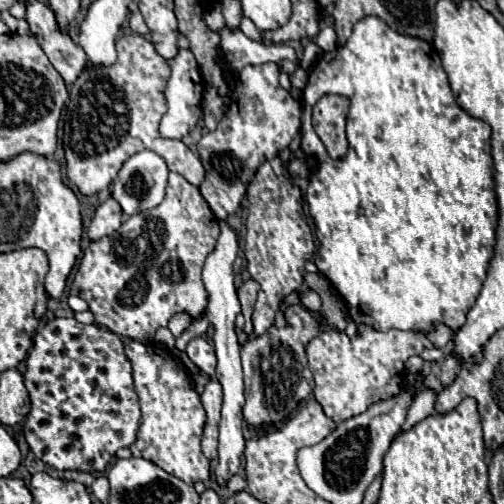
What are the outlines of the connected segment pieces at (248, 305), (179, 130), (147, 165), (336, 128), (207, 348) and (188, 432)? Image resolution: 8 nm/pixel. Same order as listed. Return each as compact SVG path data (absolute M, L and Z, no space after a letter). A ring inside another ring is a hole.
M247 280L243 282L239 288L237 288L237 296L239 296L239 302L241 302L241 308L243 308L243 316L245 316L245 334L251 334L253 330L253 324L251 324L251 312L253 312L253 306L255 306L255 300L257 300L257 290L259 290L259 284L255 280Z
M179 48L177 56L171 58L171 60L165 60L165 62L171 68L171 76L169 76L167 86L163 90L165 100L167 100L167 112L161 118L159 134L163 138L181 140L189 130L193 130L197 126L199 118L203 116L203 112L201 112L201 96L203 96L203 90L205 90L205 82L203 82L203 76L199 72L197 60L195 60L195 56L193 56L193 52L189 48Z
M143 150L143 152L139 152L139 154L131 156L131 158L123 164L123 168L119 170L119 174L117 174L115 182L113 182L111 194L113 194L113 198L121 204L121 208L123 208L125 214L131 216L131 214L143 212L143 210L147 210L147 208L157 206L157 204L163 200L163 196L165 196L165 186L167 186L167 174L169 174L169 170L167 170L165 160L163 160L159 154L155 154L153 150Z
M327 94L313 106L313 128L325 144L331 158L343 158L347 152L345 116L349 112L349 100L345 96Z
M199 336L193 338L187 344L187 354L201 368L201 372L205 372L211 378L215 378L215 366L217 366L215 350L213 350L213 346L205 338L199 338Z
M131 340L125 344L125 354L133 364L133 380L143 412L143 424L139 428L137 440L131 444L133 456L155 462L159 468L187 484L209 482L209 460L201 452L205 410L201 406L199 394L193 390L191 376L171 352L153 344Z

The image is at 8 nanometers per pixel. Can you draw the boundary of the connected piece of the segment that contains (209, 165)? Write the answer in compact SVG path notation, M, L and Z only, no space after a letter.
M275 62L245 66L239 72L225 120L215 132L199 140L199 158L207 170L199 190L217 218L227 218L239 208L255 170L285 150L299 132L301 102L281 88L279 72Z

